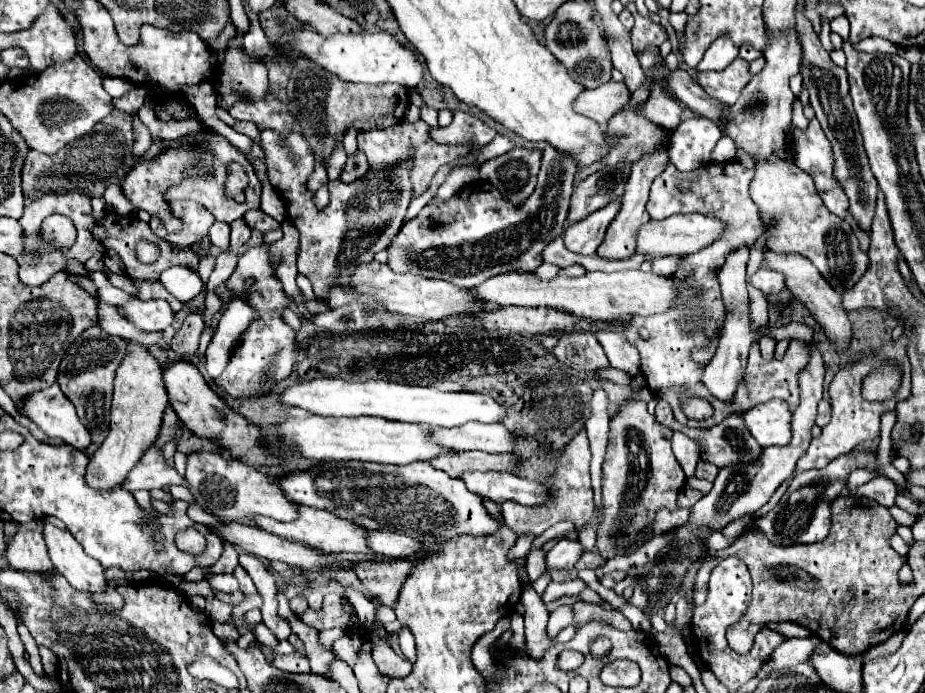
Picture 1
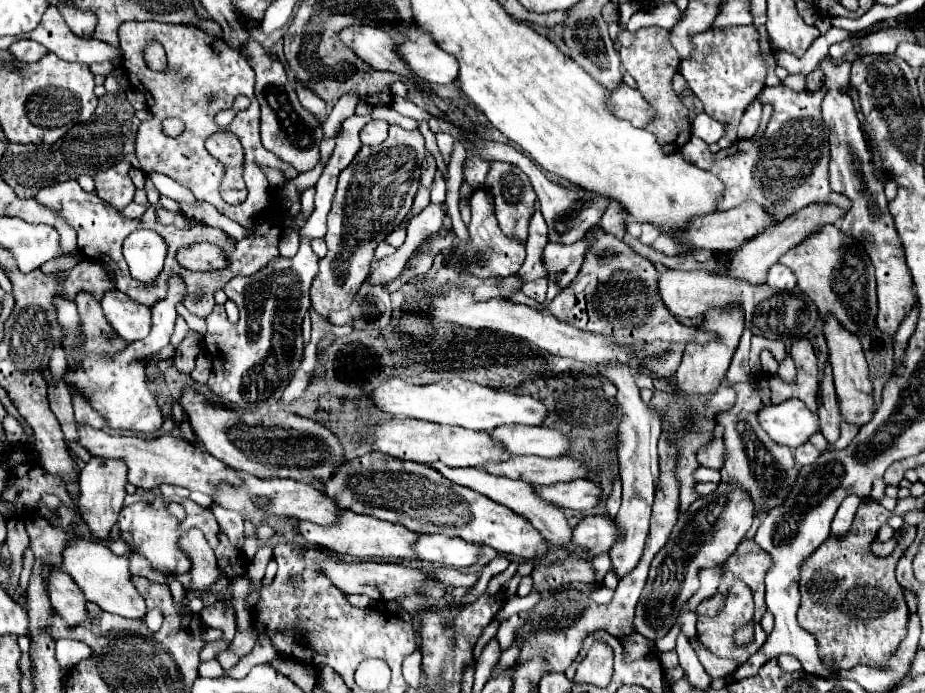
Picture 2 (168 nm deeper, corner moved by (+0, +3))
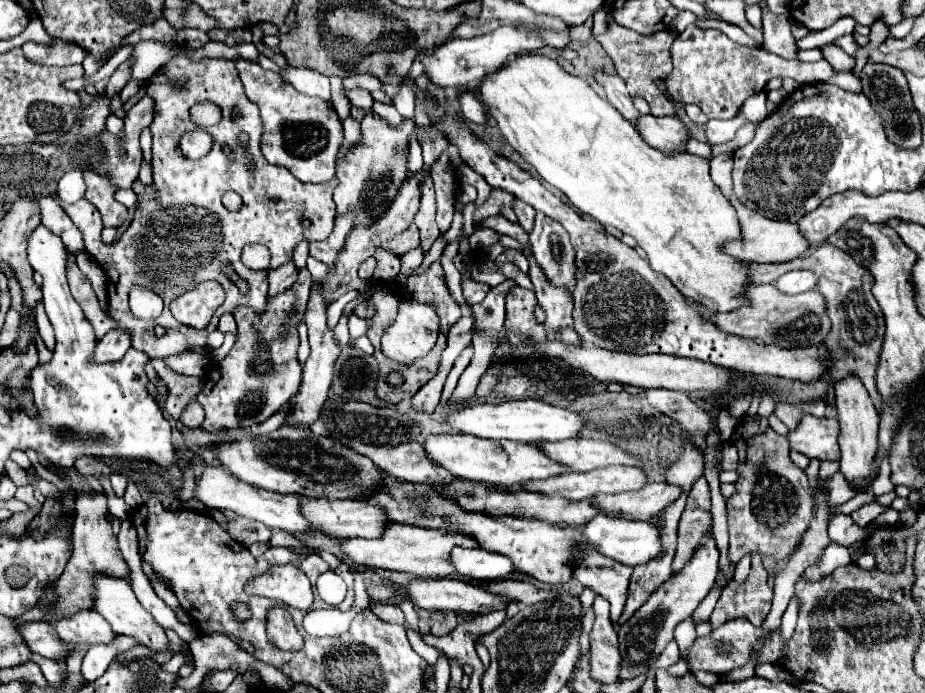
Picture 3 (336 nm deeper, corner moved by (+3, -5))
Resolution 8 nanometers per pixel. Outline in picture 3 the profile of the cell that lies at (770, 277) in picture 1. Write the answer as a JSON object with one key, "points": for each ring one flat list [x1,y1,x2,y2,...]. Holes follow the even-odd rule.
{"points":[[797,270,797,272,787,272,783,274,775,286,777,290,781,290,783,294,799,294,799,292,807,292,815,286,817,276,813,272,807,270]]}

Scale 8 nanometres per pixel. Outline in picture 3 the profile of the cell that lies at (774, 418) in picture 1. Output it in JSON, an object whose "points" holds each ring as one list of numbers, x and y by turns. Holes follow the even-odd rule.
{"points":[[803,414,797,428,789,430,785,438,791,450,801,452,807,458,837,460,839,458,837,434,839,424,835,418,817,418,811,414]]}

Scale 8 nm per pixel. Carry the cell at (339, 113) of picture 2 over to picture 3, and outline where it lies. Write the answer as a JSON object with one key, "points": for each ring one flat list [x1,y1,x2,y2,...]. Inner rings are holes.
{"points":[[353,74,353,76,347,76,343,80,343,86,345,86,345,90,369,88,370,91,374,91,383,88,383,84,375,76,371,76,371,74]]}

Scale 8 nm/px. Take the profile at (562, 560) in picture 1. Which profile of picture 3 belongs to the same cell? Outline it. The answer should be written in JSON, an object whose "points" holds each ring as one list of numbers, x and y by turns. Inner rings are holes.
{"points":[[599,516,585,524,583,534,585,534,589,546,593,546,603,556,609,556,621,564,635,566,635,564,643,564,649,558,657,558,663,554,663,548,659,542,659,532,649,522,633,522,633,520,625,520,625,518]]}

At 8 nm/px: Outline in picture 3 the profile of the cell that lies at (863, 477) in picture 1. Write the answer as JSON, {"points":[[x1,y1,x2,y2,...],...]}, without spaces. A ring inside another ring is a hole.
{"points":[[829,542,829,546,823,550,821,558,805,570,805,576,811,576,807,580,819,580,823,576,829,576,835,568,847,566,847,564,851,564,847,546,837,544,837,542]]}

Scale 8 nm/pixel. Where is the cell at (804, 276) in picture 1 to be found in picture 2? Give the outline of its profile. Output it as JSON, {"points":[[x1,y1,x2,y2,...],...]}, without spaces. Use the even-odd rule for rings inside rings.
{"points":[[828,318,824,324,824,336,828,342,828,354,834,368,834,384,836,396,840,396,840,412,844,422,854,426,864,426,874,416,874,398,872,398,872,382,868,378,868,364,862,352,862,344,854,334,848,334,834,318]]}

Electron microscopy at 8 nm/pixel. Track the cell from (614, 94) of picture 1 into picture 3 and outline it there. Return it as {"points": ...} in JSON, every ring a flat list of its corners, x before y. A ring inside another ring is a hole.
{"points":[[641,114,635,122,641,138,663,152,685,152,685,144,689,140,687,128,679,118,663,116,657,118,653,114]]}

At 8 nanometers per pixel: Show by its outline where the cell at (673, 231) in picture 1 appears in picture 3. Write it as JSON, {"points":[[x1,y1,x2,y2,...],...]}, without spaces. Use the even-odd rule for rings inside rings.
{"points":[[733,200,733,206,735,206,737,216,739,216,741,240,725,242,725,246,721,246,721,250,725,250,725,254,739,258,739,260,745,260,745,262,789,262,789,260,799,258,805,250,809,250,807,240,799,234,795,224,769,220,763,214,757,214,757,212,745,208,739,200]]}

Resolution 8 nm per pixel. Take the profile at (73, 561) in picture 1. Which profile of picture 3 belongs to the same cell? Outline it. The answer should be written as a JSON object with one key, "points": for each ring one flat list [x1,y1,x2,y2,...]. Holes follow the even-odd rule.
{"points":[[95,574,93,576,93,588,95,588,95,602,93,602,93,610,99,612,117,634,127,634,133,636,135,640,139,640,143,646,149,646,153,650,165,650,167,648,167,636,165,630,151,618,151,614,139,604,139,600,135,598,131,584,123,578,109,578,105,574]]}

